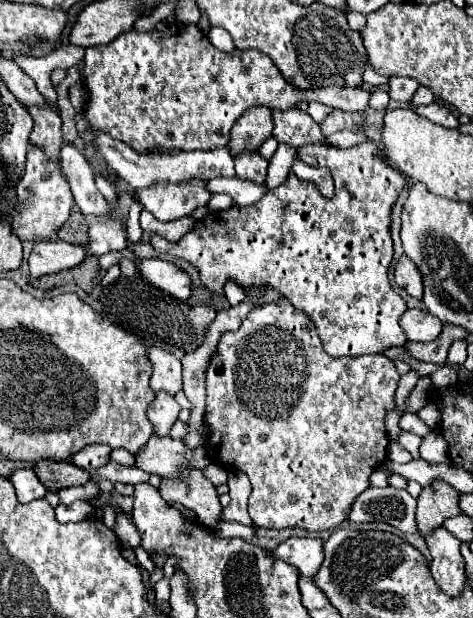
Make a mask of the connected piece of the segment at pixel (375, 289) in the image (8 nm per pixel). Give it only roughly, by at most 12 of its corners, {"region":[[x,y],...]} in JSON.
{"region":[[372,141],[290,173],[156,253],[222,295],[280,289],[332,357],[402,347],[390,215],[410,183]]}

